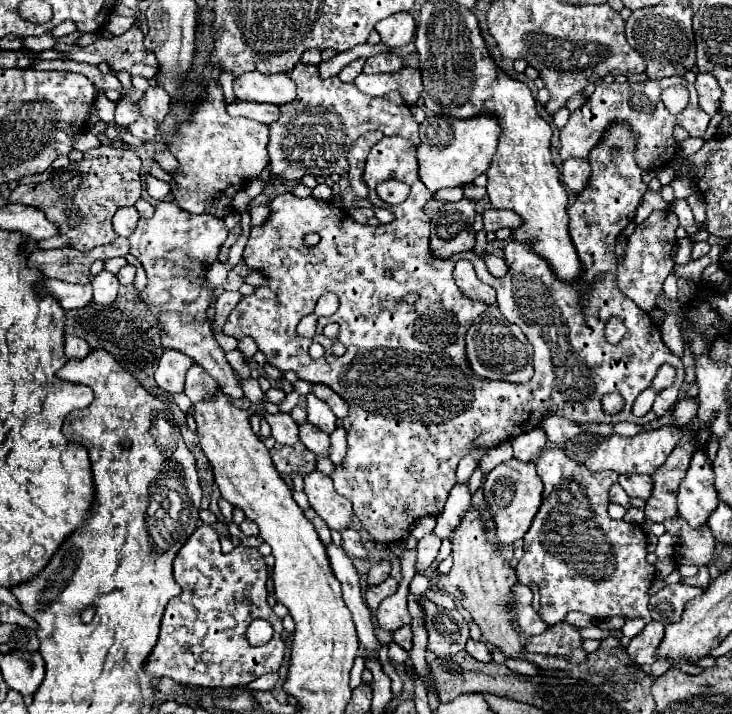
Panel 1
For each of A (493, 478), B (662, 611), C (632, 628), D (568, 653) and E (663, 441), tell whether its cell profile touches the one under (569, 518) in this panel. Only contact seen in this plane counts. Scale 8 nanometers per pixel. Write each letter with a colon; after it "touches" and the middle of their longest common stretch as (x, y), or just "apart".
A: touches (542, 497)
B: touches (648, 607)
C: touches (636, 618)
D: touches (555, 623)
E: touches (585, 465)

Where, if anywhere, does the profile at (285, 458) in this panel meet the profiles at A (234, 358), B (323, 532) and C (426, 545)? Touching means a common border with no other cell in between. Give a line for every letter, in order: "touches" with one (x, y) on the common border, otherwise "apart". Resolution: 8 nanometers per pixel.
A: apart
B: apart
C: apart

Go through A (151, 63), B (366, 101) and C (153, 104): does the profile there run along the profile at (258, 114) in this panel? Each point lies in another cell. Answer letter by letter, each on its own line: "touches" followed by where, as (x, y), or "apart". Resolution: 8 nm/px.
A: apart
B: touches (279, 115)
C: apart

